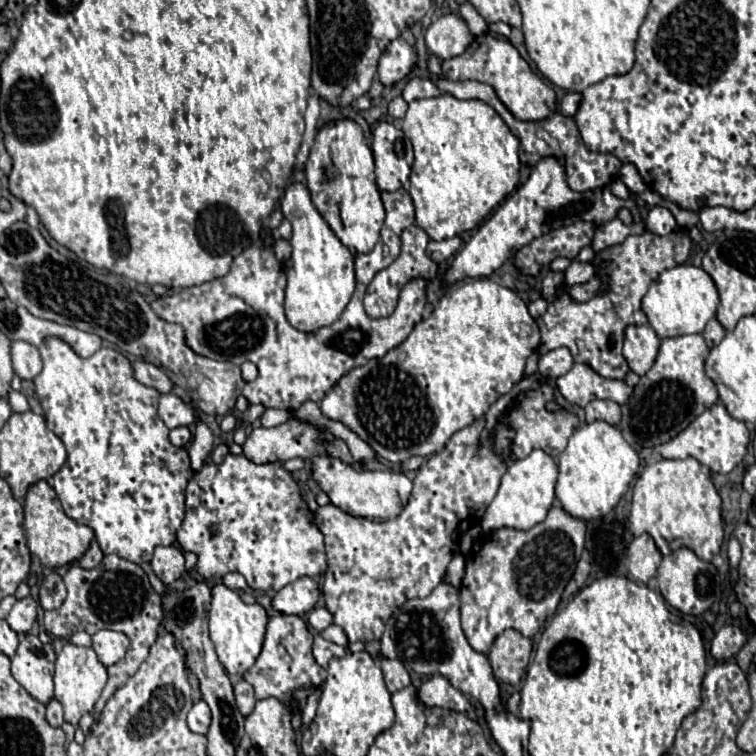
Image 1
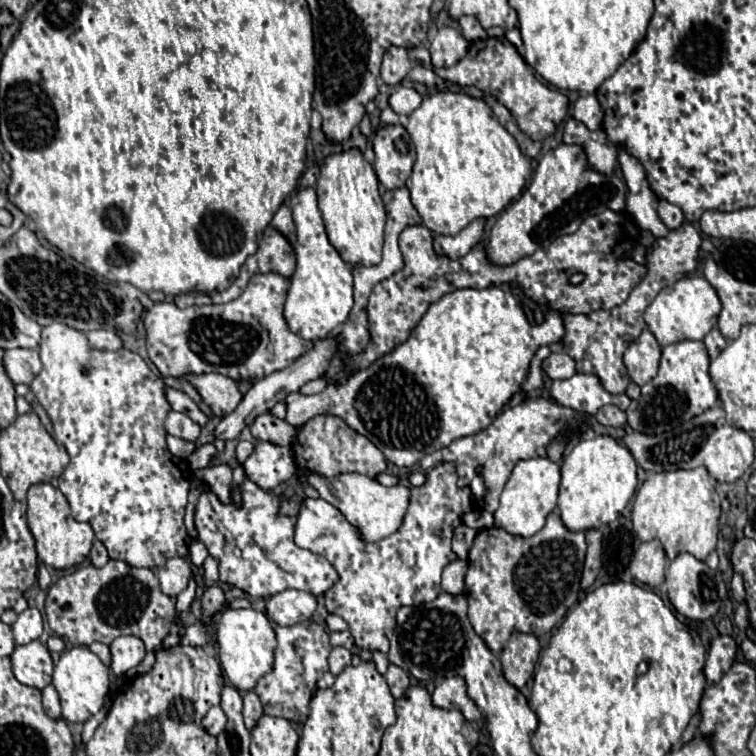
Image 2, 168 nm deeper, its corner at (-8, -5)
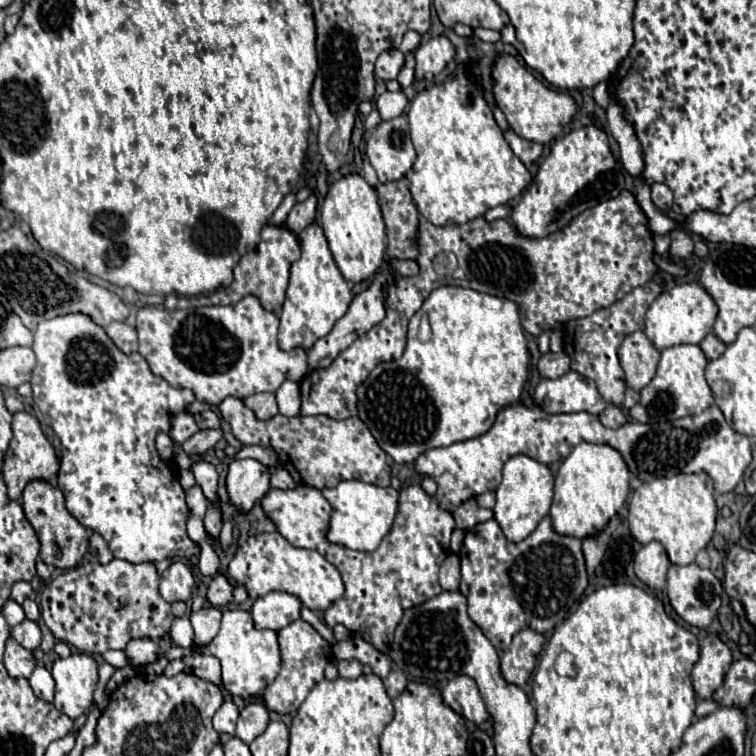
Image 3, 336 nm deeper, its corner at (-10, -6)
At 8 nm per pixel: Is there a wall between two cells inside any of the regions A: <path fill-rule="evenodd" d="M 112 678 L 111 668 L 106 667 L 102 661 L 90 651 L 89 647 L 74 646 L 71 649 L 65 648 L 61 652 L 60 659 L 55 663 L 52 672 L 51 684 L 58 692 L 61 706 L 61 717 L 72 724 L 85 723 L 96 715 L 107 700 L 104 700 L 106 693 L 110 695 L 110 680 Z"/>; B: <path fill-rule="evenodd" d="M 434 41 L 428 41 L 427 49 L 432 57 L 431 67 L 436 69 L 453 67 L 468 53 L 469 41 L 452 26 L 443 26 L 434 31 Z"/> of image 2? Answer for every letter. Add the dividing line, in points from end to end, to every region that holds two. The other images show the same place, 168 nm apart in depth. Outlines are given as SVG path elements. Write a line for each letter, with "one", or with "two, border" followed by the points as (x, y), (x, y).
A: one
B: one

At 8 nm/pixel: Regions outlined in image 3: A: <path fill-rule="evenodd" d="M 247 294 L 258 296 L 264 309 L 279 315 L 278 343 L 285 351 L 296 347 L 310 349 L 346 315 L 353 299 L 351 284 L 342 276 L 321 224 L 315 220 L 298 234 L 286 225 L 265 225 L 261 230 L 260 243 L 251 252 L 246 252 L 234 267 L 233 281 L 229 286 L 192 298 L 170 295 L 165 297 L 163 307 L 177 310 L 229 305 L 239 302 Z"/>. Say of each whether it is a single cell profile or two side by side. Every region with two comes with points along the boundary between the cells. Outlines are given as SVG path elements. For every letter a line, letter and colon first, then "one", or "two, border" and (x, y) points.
A: two, border (297, 234), (300, 255), (289, 268), (285, 297), (279, 314)

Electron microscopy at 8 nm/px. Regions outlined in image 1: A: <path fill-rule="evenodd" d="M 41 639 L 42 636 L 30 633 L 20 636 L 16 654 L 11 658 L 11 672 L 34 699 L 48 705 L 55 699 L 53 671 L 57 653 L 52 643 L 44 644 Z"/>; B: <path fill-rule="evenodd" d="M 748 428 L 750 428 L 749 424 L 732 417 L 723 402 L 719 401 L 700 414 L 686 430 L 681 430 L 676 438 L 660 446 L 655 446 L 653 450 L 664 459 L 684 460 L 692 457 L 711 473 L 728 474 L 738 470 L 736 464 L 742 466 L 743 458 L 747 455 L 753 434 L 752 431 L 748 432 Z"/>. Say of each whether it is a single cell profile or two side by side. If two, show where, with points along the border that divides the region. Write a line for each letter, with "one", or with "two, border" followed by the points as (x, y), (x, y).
A: one
B: one

